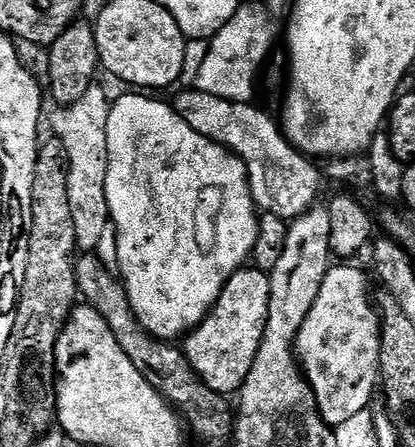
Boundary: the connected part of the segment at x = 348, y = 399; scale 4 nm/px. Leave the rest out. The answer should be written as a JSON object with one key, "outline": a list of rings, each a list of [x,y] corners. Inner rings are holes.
{"outline":[[[342,262],[339,266],[331,266],[328,274],[324,278],[324,282],[320,286],[320,292],[316,294],[316,302],[312,306],[312,310],[308,310],[308,318],[304,318],[304,326],[300,326],[298,331],[298,338],[294,341],[294,350],[298,357],[299,365],[305,375],[306,381],[310,383],[310,389],[314,392],[316,398],[316,406],[318,412],[322,415],[322,420],[325,424],[337,426],[349,419],[356,419],[361,417],[362,413],[371,407],[370,398],[374,394],[374,384],[379,383],[380,380],[380,342],[382,341],[382,323],[378,321],[378,314],[376,311],[375,301],[372,299],[372,292],[370,296],[370,284],[366,281],[366,276],[358,268],[349,268],[349,263]]]}

